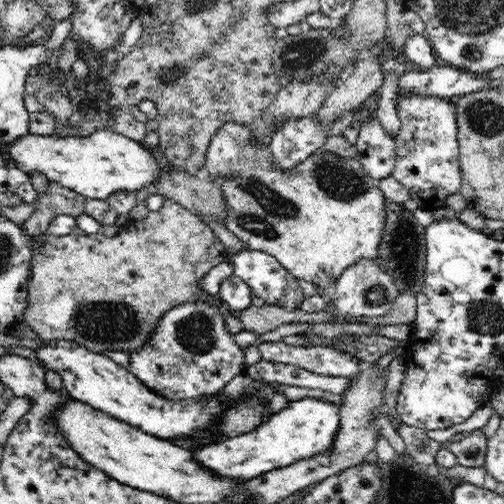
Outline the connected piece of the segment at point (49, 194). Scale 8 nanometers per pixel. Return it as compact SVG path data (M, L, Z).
M54 181L49 182L47 192L38 196L34 203L37 210L20 224L27 236L47 233L50 222L60 214L74 218L85 213L86 198L74 190L68 189Z

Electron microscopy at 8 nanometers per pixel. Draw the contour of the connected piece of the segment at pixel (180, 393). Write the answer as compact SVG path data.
M184 303L171 308L159 320L155 334L140 350L129 353L127 369L151 388L154 392L170 399L192 400L196 396L212 396L245 369L244 347L234 341L233 334L226 329L224 309L208 303Z

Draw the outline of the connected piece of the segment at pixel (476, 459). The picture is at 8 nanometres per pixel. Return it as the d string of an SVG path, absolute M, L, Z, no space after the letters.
M482 429L470 432L460 441L443 442L441 446L451 450L457 456L460 466L482 467L485 462L487 439L483 435Z

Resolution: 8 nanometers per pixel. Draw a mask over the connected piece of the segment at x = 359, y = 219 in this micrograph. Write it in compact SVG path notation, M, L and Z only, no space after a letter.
M228 122L224 123L223 127L219 128L219 131L211 138L211 144L206 152L206 164L204 164L204 170L208 171L212 181L219 184L224 193L226 209L226 220L224 220L223 226L234 236L237 236L242 244L245 244L246 251L260 251L266 252L270 256L276 257L279 263L292 273L296 279L305 282L306 285L324 290L332 290L336 280L340 275L355 262L360 259L368 259L375 261L378 256L378 247L384 231L384 224L386 224L386 196L380 191L378 182L368 177L368 174L364 172L364 168L361 167L360 162L355 159L343 158L337 156L332 152L320 152L315 151L312 156L308 156L306 160L298 168L292 168L292 172L280 172L277 168L273 167L273 156L270 154L269 146L267 144L254 144L252 142L252 129L248 125L242 125L240 123Z

